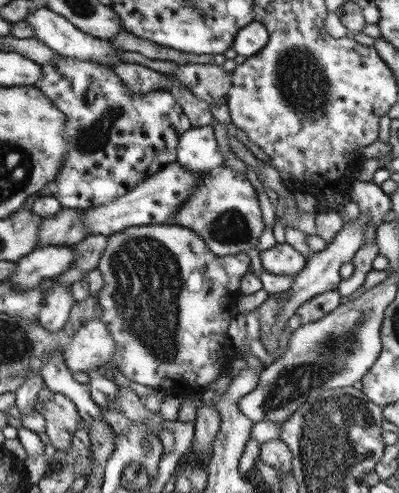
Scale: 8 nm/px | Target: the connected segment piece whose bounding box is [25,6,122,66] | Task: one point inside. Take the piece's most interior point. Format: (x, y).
(56, 32)

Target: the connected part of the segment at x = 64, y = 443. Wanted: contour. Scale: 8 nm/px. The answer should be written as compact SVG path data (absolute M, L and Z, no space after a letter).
M58 392L51 393L42 404L40 414L44 420L45 435L55 450L65 451L80 422L75 405Z

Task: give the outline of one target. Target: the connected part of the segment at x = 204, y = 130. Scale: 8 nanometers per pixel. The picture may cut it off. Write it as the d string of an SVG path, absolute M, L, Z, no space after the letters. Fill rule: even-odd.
M211 124L189 127L179 135L176 161L188 171L205 173L223 165Z

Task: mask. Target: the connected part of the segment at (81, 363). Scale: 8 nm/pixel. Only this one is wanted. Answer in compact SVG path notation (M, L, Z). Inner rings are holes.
M90 320L79 327L71 337L71 342L63 349L62 357L69 372L88 372L91 368L99 367L106 362L112 362L115 345L112 336L106 329L106 324L99 320Z

